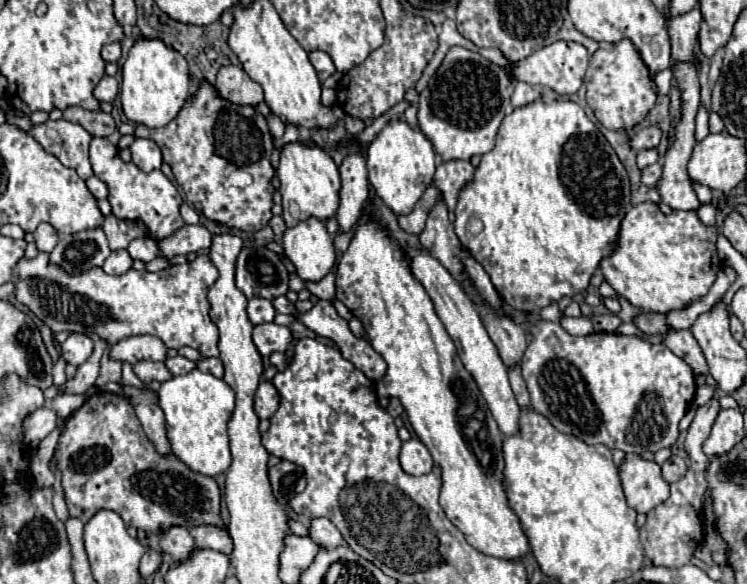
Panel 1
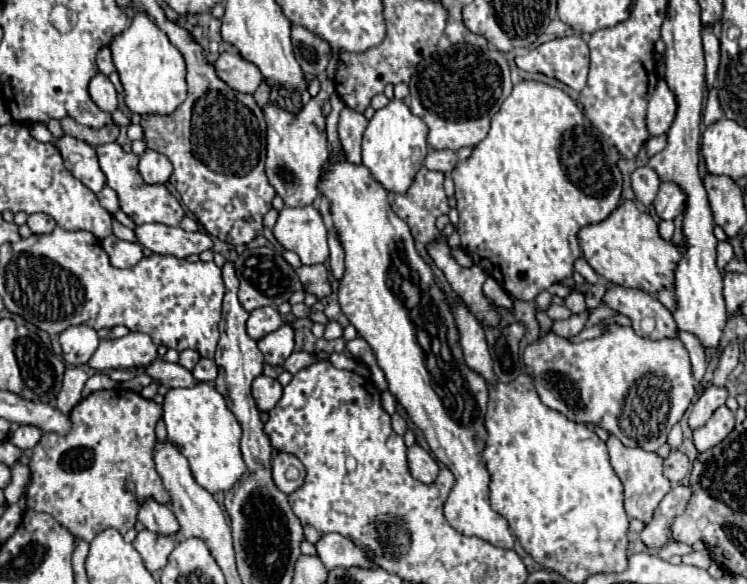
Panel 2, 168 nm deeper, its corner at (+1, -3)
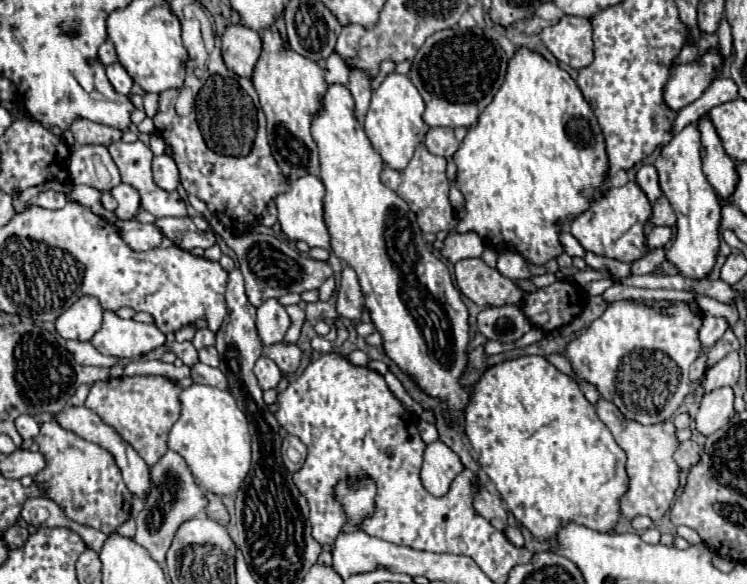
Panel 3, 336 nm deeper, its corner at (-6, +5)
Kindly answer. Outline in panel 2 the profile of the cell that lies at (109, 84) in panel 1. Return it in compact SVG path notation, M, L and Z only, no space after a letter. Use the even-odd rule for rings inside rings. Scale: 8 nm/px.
M97 74L97 76L91 80L91 84L89 84L89 94L91 94L93 102L95 102L101 110L105 110L105 112L117 110L119 100L117 100L117 92L115 92L115 86L111 84L109 76Z

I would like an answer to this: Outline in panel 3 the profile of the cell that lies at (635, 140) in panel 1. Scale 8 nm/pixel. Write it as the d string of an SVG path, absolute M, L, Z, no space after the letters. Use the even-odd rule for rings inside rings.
M708 52L692 64L670 68L670 78L664 86L664 102L670 110L678 112L702 96L714 78L720 76L724 60L718 52Z

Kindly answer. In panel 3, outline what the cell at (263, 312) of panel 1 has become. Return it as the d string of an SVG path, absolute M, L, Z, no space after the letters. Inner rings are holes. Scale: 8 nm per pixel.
M270 298L258 308L256 328L264 346L270 346L284 338L286 330L290 328L290 316L286 314L284 306L278 300Z

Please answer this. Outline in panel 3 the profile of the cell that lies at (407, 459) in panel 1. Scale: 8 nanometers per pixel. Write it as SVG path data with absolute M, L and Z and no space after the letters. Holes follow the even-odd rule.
M440 440L432 442L424 450L422 464L422 484L430 494L444 496L452 478L462 470L460 458Z

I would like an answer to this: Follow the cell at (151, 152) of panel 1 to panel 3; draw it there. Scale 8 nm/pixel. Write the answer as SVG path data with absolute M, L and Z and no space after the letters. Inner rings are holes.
M162 154L162 156L154 156L152 160L152 172L154 172L154 182L164 188L164 190L176 190L178 186L178 168L172 156Z

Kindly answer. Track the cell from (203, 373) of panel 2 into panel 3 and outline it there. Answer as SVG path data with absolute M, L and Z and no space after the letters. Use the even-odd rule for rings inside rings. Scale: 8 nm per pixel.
M206 346L200 350L200 362L208 366L218 366L218 352L214 346Z

